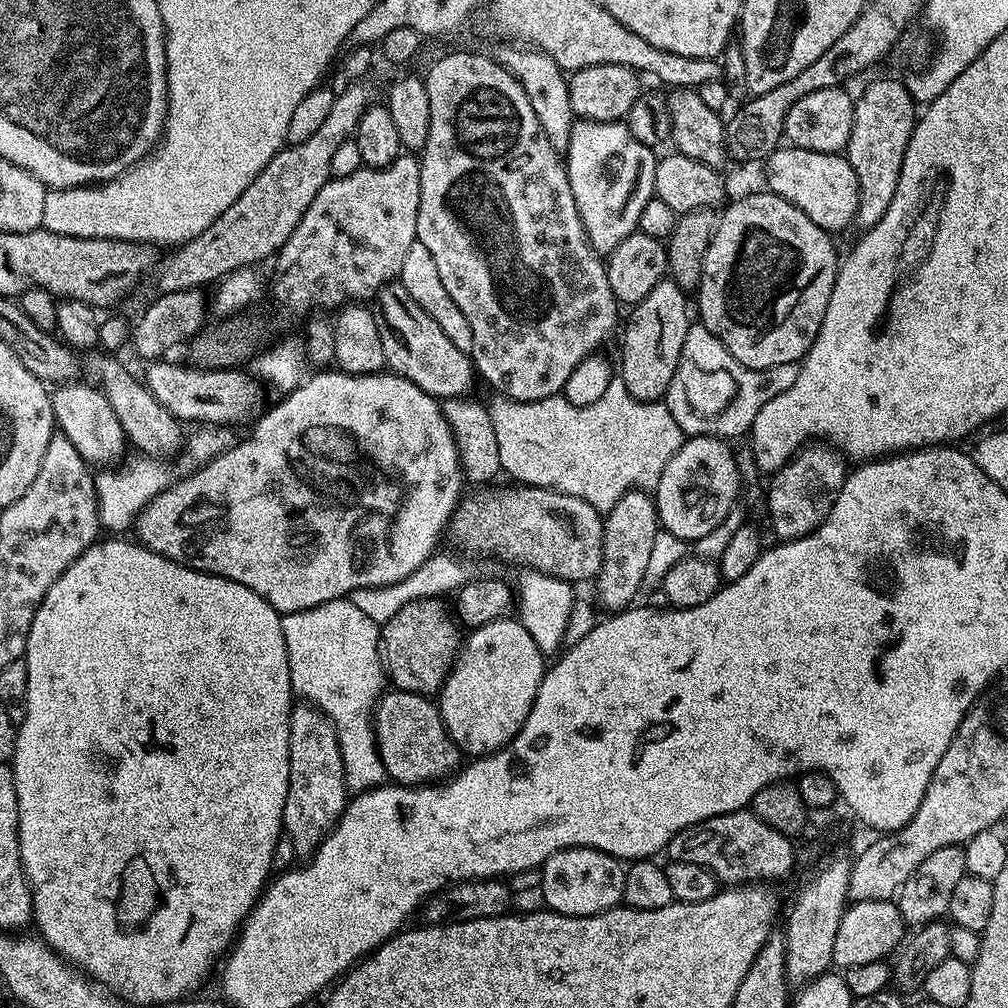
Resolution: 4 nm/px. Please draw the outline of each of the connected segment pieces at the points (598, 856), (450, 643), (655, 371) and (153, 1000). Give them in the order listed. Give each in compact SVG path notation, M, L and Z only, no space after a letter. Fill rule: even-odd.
M567 848L555 852L539 869L540 892L551 911L563 916L593 916L623 901L625 871L615 856L597 848Z
M440 598L415 600L380 630L380 662L387 679L392 680L402 692L419 692L421 696L431 697L439 693L445 678L452 670L456 657L462 647L462 632L453 613L444 609L445 601Z
M665 278L629 311L632 313L624 328L624 341L620 344L618 379L635 400L660 402L668 395L670 378L674 378L678 358L682 354L682 342L686 342L690 327L690 300L684 296L687 296L685 289L678 287L672 279Z
M128 538L108 539L112 540L101 539L93 544L56 579L54 586L50 586L46 598L40 604L40 609L34 614L34 622L28 631L28 645L22 657L25 666L28 667L24 719L19 721L16 729L16 749L10 761L14 794L18 798L18 850L20 861L24 863L28 884L32 887L32 914L35 927L40 927L39 935L56 951L57 956L64 957L97 984L107 986L121 1000L128 1001L129 1005L172 1003L175 1005L191 997L195 993L192 991L211 974L212 967L214 972L221 963L222 957L231 949L244 921L248 919L248 913L256 907L256 902L260 899L269 879L268 871L271 870L272 859L276 856L276 843L282 840L286 790L290 782L290 714L294 707L290 662L286 654L286 638L280 629L281 613L271 608L258 594L233 580L184 568L181 564L167 560L131 539L130 541L124 540Z

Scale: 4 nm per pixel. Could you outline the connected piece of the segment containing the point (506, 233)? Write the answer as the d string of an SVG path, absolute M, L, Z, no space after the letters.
M452 52L449 56L444 56L441 60L436 60L429 70L428 76L423 77L426 86L426 94L430 94L430 134L426 138L422 149L422 155L419 157L420 162L420 201L418 202L418 226L416 227L416 239L422 246L426 246L426 250L430 250L430 255L434 258L435 265L438 266L438 274L442 277L442 286L446 286L446 294L450 294L450 298L454 298L454 306L458 306L458 310L462 310L462 314L466 314L466 322L470 326L470 334L472 335L471 357L475 371L489 384L493 389L493 393L506 396L509 400L521 400L522 402L534 402L542 398L550 398L557 394L563 393L567 379L573 374L579 363L582 363L588 356L595 356L601 351L600 347L608 340L608 335L616 328L616 308L618 302L614 298L614 294L610 290L610 282L608 281L608 269L605 261L592 249L592 243L588 241L586 230L582 226L582 218L578 214L578 206L574 202L574 194L570 194L570 178L565 161L562 159L561 153L554 150L554 146L550 146L550 138L546 138L544 131L540 129L538 118L534 114L534 109L530 107L530 98L526 98L526 90L522 90L522 86L517 82L510 73L491 56L475 56L472 52Z

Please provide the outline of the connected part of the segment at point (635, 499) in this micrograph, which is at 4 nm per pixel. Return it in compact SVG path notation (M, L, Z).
M633 490L622 494L604 516L604 537L602 538L602 558L604 564L594 577L598 586L598 604L601 609L609 608L609 613L624 611L633 603L640 592L640 583L645 583L650 552L658 529L655 499L647 491Z

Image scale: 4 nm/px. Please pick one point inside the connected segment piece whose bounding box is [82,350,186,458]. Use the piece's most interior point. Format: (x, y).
(147, 424)

